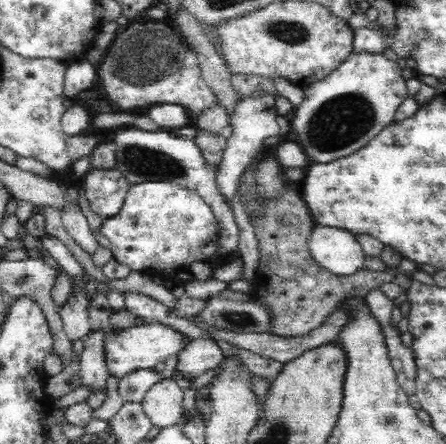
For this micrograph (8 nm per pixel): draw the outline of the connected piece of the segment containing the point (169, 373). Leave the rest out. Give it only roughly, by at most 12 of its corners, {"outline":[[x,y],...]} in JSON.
{"outline":[[169,356],[162,371],[135,370],[120,378],[124,402],[139,402],[154,383],[172,379],[177,357]]}

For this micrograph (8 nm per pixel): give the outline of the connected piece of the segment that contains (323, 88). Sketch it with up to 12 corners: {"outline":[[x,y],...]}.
{"outline":[[352,53],[303,89],[308,158],[360,150],[410,96],[403,68]]}

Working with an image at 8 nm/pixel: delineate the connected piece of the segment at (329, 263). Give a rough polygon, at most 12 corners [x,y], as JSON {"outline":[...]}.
{"outline":[[316,224],[311,257],[332,274],[365,267],[356,234]]}

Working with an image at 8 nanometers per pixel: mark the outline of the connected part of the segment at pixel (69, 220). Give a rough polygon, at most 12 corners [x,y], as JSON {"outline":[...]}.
{"outline":[[80,207],[61,210],[63,225],[92,256],[98,247]]}

